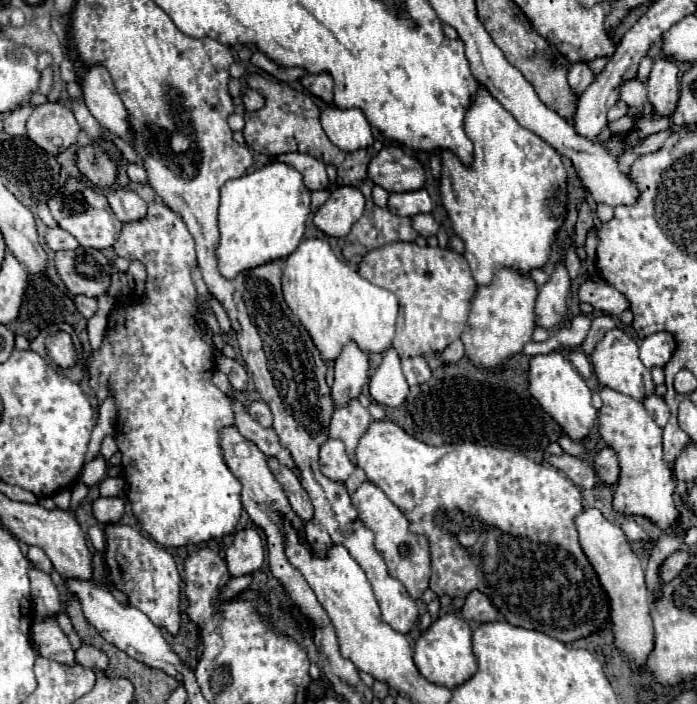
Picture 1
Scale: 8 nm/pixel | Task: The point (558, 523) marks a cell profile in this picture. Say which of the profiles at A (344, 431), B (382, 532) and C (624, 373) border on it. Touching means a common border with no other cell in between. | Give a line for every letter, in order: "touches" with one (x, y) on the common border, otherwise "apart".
A: touches (360, 440)
B: touches (409, 525)
C: apart

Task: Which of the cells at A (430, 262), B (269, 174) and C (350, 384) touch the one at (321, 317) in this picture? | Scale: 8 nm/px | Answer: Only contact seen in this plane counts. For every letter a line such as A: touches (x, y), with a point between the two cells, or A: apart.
A: touches (388, 291)
B: touches (294, 250)
C: touches (349, 343)

